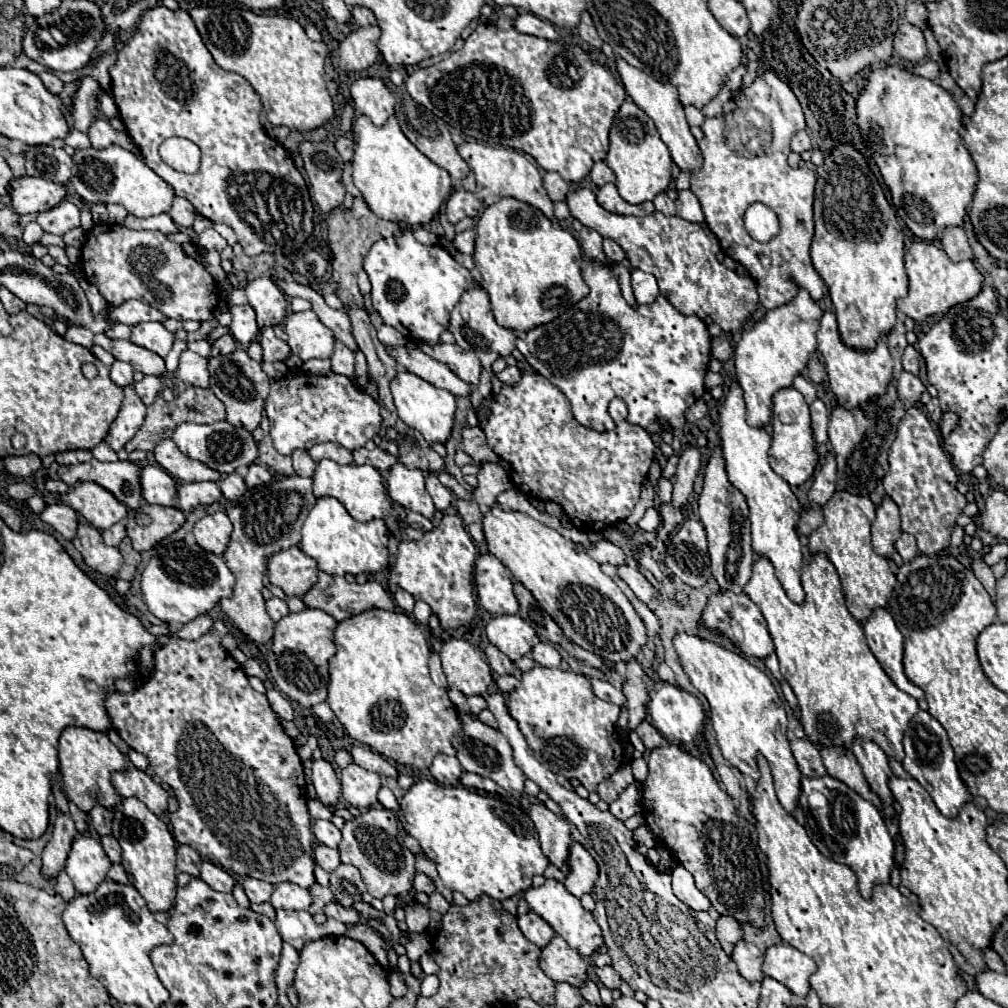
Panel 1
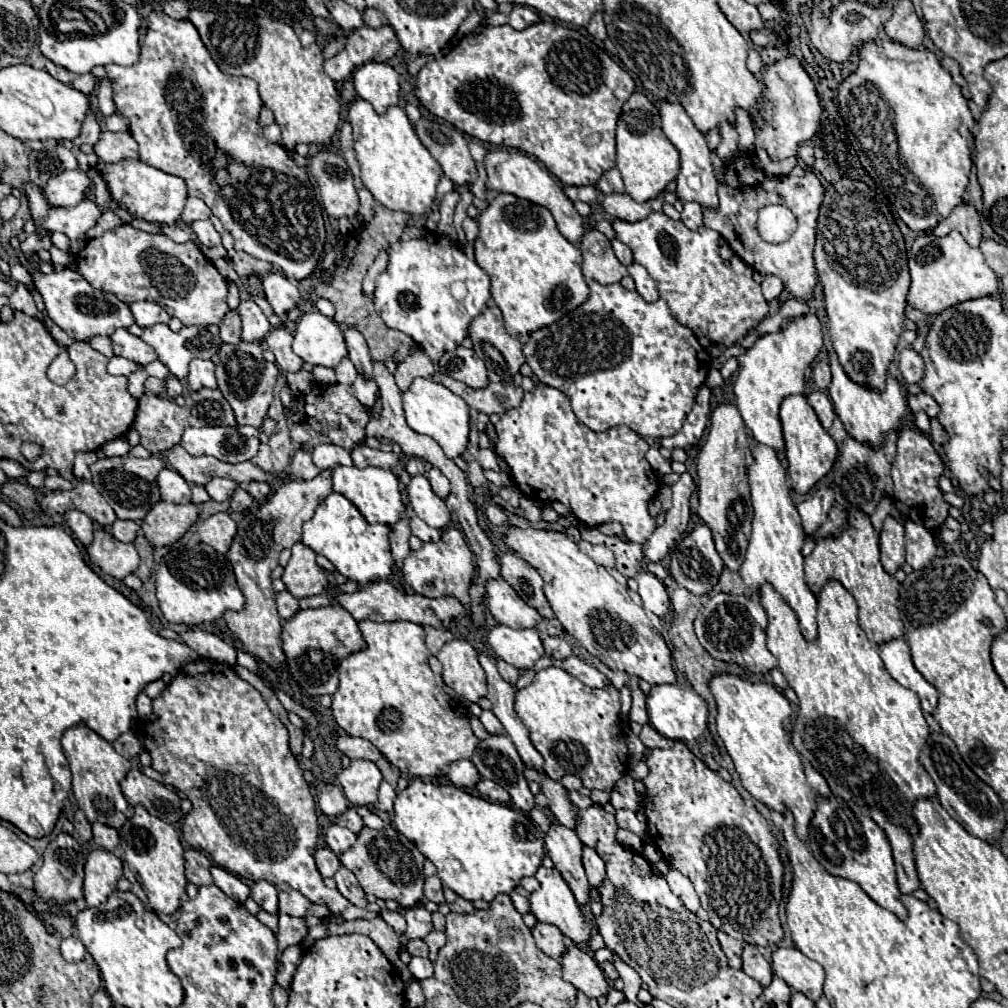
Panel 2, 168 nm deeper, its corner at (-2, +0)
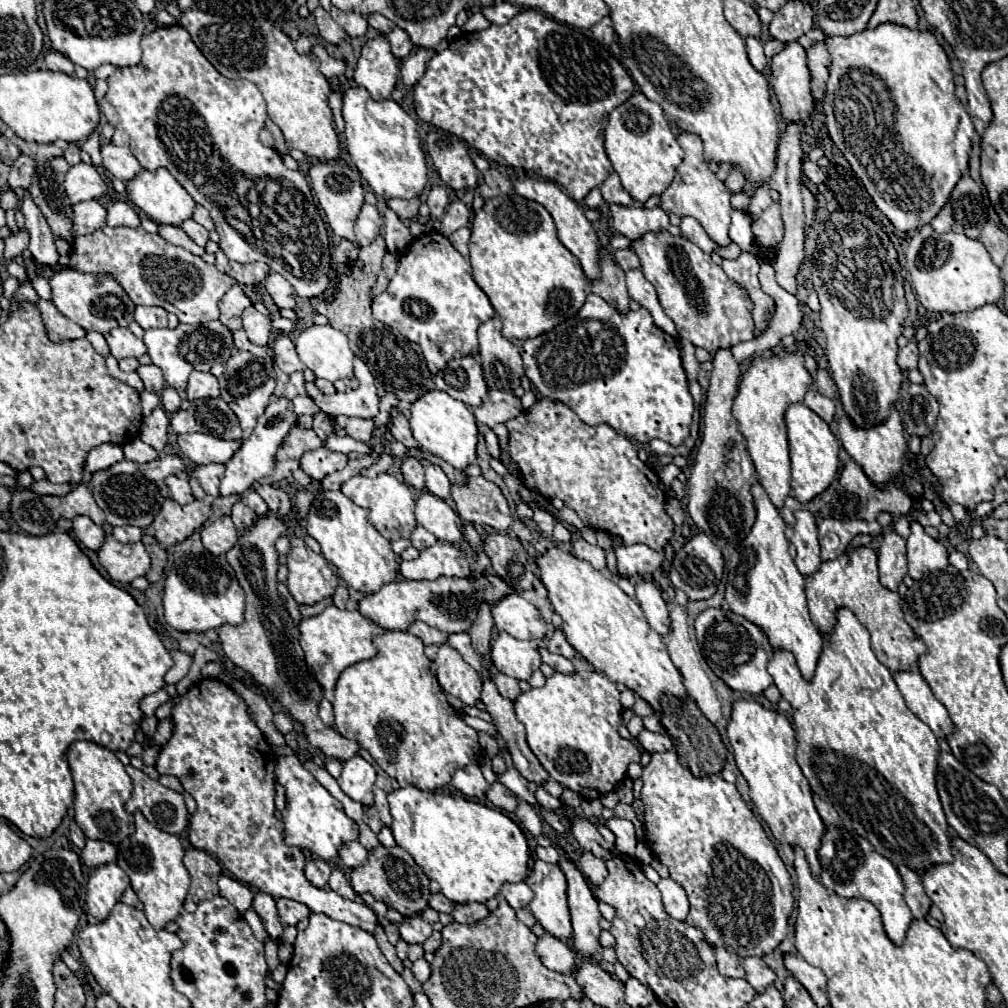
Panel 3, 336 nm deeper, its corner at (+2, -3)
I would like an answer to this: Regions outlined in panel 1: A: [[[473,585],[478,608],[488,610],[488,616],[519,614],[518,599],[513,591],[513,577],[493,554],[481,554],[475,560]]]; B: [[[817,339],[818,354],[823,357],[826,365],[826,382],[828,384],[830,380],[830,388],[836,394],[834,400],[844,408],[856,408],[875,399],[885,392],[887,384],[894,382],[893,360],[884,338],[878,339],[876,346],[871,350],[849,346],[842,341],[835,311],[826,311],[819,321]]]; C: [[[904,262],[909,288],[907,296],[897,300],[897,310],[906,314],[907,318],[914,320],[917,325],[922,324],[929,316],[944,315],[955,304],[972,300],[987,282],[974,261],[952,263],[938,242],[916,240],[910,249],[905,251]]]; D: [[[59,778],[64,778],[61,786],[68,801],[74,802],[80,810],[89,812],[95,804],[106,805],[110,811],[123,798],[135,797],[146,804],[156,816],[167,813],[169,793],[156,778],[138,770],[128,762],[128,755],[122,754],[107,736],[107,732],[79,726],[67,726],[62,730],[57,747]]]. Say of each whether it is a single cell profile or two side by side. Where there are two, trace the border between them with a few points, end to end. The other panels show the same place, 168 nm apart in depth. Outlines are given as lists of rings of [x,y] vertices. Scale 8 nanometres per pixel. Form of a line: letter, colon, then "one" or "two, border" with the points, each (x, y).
A: one
B: one
C: one
D: two, border (128, 762), (123, 769), (115, 770), (110, 775), (111, 785), (121, 798)

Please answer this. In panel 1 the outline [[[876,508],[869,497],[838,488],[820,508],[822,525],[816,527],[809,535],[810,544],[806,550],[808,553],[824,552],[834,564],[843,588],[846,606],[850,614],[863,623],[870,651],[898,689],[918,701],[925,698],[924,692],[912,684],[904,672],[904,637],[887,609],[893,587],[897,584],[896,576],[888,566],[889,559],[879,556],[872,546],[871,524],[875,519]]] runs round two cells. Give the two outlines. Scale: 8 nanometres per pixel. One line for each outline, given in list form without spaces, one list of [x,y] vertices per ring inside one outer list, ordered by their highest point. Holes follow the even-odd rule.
[[[838,488],[820,508],[822,525],[809,535],[810,544],[806,549],[808,553],[824,552],[834,564],[846,606],[861,623],[865,622],[872,609],[889,605],[893,587],[897,584],[896,576],[888,566],[889,559],[879,556],[872,546],[871,524],[875,519],[876,508],[869,497]]]
[[[887,607],[872,609],[872,613],[863,623],[863,630],[870,651],[898,689],[917,701],[925,698],[923,690],[912,684],[904,672],[904,637]]]

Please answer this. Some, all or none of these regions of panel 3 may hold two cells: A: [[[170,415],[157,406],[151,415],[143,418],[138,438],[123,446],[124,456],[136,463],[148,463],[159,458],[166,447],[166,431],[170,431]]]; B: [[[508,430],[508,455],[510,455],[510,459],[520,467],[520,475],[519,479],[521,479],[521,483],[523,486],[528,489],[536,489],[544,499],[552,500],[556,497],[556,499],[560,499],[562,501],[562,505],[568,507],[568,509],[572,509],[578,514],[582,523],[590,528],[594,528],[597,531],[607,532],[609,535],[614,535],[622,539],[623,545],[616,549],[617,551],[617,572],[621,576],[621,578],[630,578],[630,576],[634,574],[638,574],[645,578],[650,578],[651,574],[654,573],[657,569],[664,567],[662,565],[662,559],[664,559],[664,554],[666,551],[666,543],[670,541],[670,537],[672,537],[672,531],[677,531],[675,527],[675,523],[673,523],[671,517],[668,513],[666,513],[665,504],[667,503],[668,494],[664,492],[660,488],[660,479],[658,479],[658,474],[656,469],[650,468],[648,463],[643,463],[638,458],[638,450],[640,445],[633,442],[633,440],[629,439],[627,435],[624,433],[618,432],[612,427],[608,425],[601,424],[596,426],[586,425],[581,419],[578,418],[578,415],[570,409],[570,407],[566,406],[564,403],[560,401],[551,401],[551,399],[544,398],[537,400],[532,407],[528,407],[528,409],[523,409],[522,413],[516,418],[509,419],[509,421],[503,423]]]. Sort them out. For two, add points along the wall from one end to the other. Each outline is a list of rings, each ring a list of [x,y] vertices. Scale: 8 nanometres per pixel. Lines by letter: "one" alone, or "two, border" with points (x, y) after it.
A: two, border (138, 438), (150, 445), (161, 453)
B: two, border (623, 545), (642, 542), (654, 548), (665, 549)

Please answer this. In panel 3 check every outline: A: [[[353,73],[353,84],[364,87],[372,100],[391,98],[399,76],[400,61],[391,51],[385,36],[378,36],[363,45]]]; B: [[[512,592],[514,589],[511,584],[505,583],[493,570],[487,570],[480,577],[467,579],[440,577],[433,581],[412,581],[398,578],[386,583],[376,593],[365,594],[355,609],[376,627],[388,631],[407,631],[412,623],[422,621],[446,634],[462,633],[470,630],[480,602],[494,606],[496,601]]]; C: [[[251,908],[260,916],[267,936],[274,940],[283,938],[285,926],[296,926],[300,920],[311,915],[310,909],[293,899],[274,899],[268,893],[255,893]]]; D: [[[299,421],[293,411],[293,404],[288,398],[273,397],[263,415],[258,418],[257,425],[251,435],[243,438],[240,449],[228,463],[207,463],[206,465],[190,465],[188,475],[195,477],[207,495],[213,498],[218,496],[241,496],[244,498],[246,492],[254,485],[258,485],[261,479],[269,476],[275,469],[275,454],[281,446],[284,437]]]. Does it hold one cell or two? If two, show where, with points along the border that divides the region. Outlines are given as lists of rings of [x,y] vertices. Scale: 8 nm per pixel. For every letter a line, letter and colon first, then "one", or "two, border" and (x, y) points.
A: one
B: one
C: two, border (275, 899), (278, 919), (284, 926)
D: two, border (225, 464), (223, 475), (218, 485), (219, 495)

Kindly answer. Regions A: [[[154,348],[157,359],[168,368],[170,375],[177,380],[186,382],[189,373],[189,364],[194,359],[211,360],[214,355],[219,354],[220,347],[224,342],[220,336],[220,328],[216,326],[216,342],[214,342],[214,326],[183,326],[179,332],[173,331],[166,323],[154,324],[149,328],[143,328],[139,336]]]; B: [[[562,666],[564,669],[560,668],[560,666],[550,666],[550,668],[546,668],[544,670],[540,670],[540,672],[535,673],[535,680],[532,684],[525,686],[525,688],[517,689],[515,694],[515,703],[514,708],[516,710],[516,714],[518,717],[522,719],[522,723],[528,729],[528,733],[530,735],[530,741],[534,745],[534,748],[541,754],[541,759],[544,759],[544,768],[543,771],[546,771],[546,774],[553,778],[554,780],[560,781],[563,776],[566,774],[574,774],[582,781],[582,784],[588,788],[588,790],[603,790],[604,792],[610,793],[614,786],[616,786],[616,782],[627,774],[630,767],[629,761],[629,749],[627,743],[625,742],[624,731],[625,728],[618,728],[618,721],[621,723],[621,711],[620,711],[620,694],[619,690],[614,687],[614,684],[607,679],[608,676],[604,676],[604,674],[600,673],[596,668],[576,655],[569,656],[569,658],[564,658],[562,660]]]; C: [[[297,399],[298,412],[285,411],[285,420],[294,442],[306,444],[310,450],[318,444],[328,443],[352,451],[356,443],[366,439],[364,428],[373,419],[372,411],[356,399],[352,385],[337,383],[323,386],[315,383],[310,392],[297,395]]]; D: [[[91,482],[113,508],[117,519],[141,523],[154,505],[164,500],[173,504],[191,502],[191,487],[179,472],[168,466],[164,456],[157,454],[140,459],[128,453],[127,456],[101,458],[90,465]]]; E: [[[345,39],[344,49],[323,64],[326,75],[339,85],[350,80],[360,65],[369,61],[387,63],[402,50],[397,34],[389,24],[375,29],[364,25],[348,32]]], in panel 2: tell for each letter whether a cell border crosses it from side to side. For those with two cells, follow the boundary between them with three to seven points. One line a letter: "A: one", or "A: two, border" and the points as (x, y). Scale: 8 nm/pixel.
A: one
B: two, border (563, 669), (591, 687), (603, 687), (608, 680)
C: one
D: two, border (167, 466), (156, 476), (161, 499)
E: one

